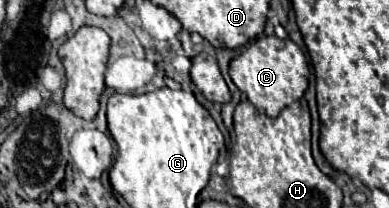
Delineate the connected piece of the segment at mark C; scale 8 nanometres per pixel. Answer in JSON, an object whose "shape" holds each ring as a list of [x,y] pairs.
{"shape":[[[263,35],[251,41],[233,61],[229,75],[237,89],[241,91],[243,99],[249,99],[259,113],[267,117],[277,117],[281,109],[299,101],[307,89],[309,65],[303,51],[291,39],[279,39],[275,35]]]}

